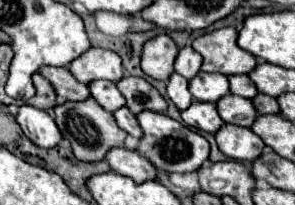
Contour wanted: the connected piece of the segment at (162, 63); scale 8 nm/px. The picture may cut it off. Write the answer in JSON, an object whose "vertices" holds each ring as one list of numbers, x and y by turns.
{"vertices":[[159,35,151,41,147,41,143,47,143,53,141,53,143,73,157,81,167,81,171,77,171,73,175,71,173,63,175,63,177,53,179,53,179,49,169,35]]}

